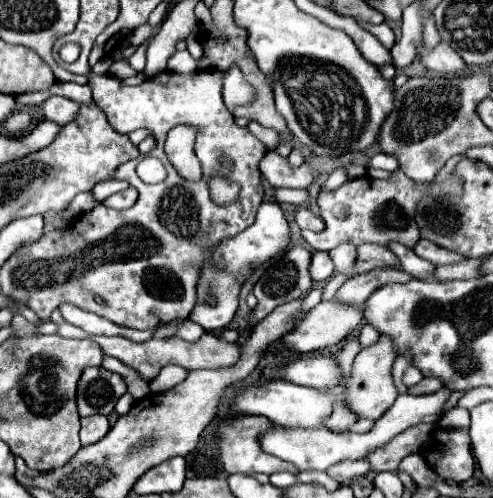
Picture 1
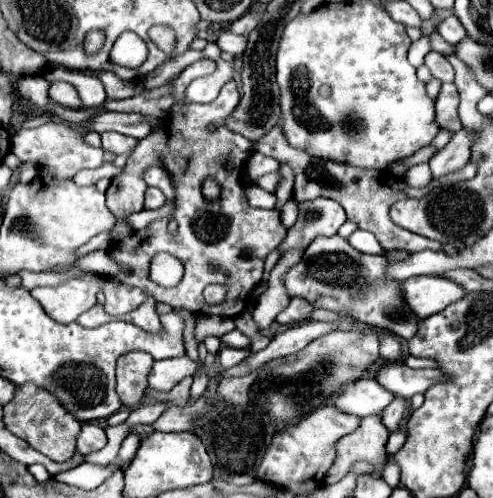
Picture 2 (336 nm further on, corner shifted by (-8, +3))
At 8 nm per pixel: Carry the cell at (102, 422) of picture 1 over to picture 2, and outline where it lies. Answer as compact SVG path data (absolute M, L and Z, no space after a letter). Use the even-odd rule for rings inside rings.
M84 423L76 441L76 451L80 455L88 455L92 451L100 451L106 445L106 431L100 425Z

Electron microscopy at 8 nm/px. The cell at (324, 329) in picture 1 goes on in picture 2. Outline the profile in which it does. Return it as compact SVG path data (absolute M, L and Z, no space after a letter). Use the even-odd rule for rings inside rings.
M440 275L410 277L402 283L402 289L404 301L420 319L444 311L448 305L460 301L466 295L466 289L460 289L460 285Z

